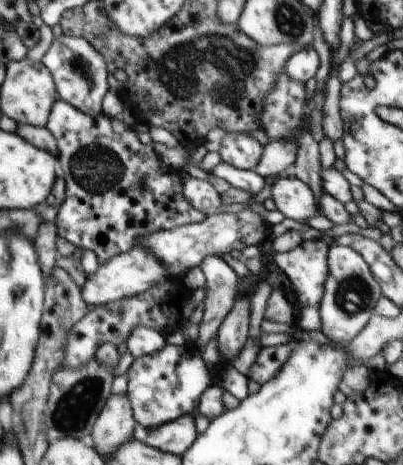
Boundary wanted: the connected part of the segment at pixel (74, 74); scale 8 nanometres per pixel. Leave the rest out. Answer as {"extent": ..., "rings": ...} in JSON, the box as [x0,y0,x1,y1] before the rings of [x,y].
{"extent":[41,35,111,116],"rings":[[[65,35],[54,38],[41,62],[49,68],[58,88],[58,99],[64,100],[87,116],[103,113],[103,98],[111,90],[106,60],[83,36]]]}

